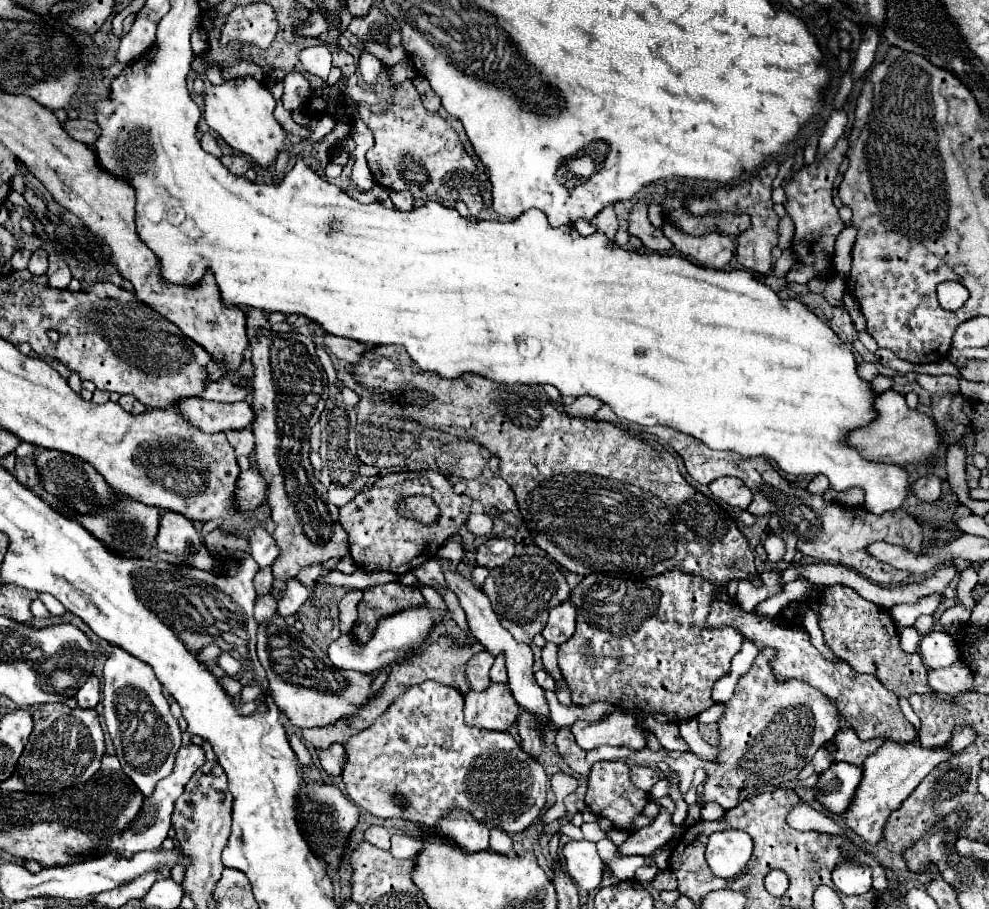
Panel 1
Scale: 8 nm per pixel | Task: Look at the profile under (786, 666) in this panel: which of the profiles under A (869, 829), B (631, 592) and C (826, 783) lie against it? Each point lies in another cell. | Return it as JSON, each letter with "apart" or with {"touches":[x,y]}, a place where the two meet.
{"A":{"touches":[900,742]},"B":{"touches":[721,627]},"C":"apart"}

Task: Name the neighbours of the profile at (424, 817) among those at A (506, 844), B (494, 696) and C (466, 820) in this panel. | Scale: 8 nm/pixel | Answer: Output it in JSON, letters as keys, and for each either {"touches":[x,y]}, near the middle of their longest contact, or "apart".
{"A":{"touches":[501,829]},"B":{"touches":[474,725]},"C":{"touches":[468,812]}}

